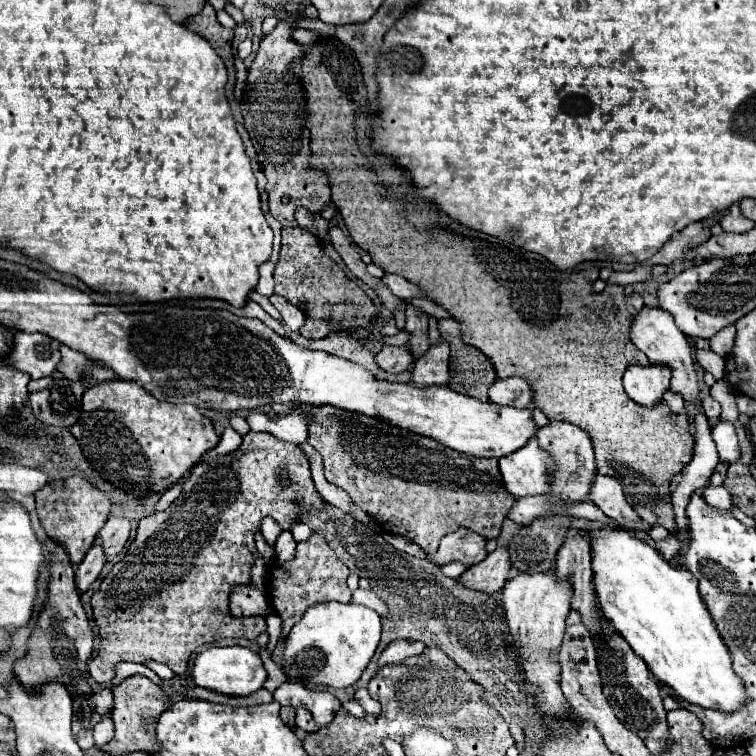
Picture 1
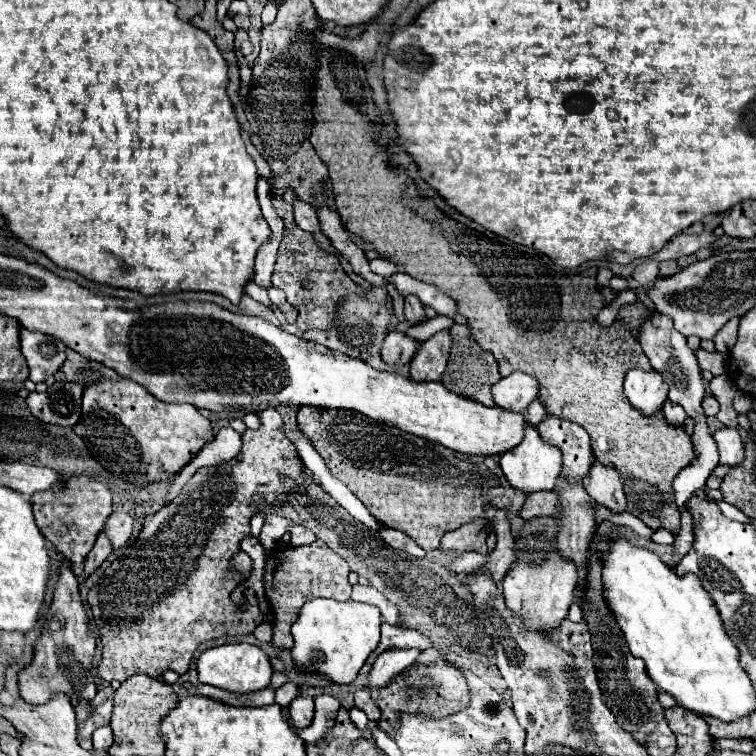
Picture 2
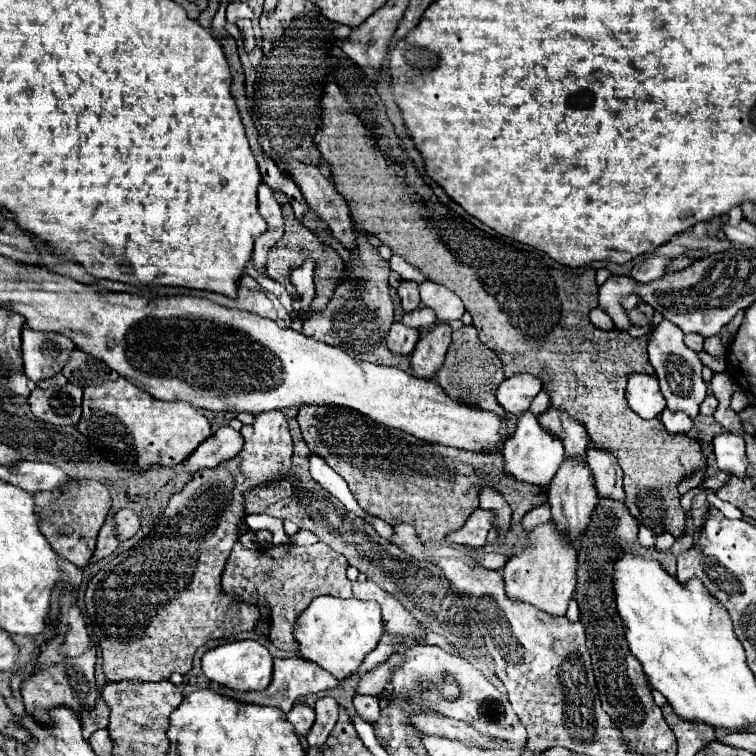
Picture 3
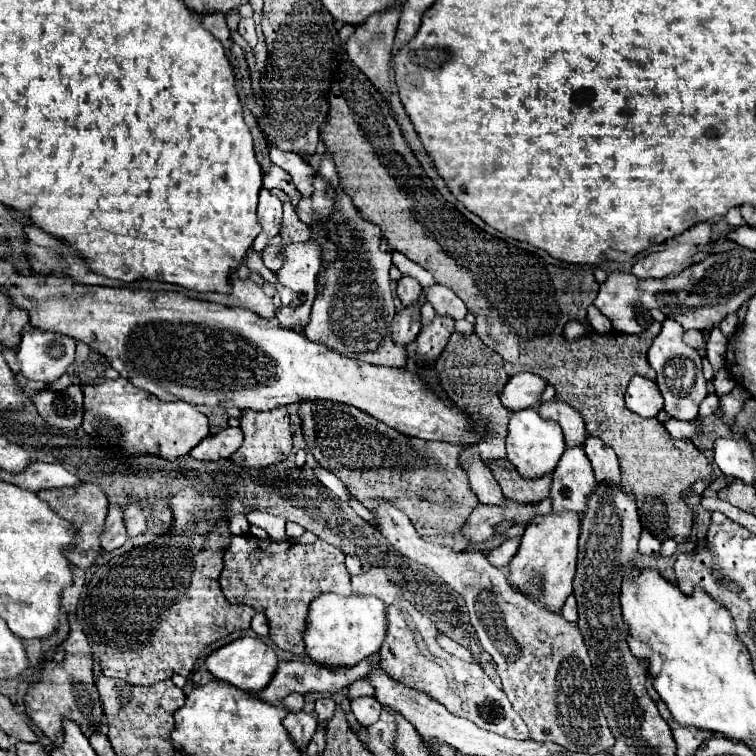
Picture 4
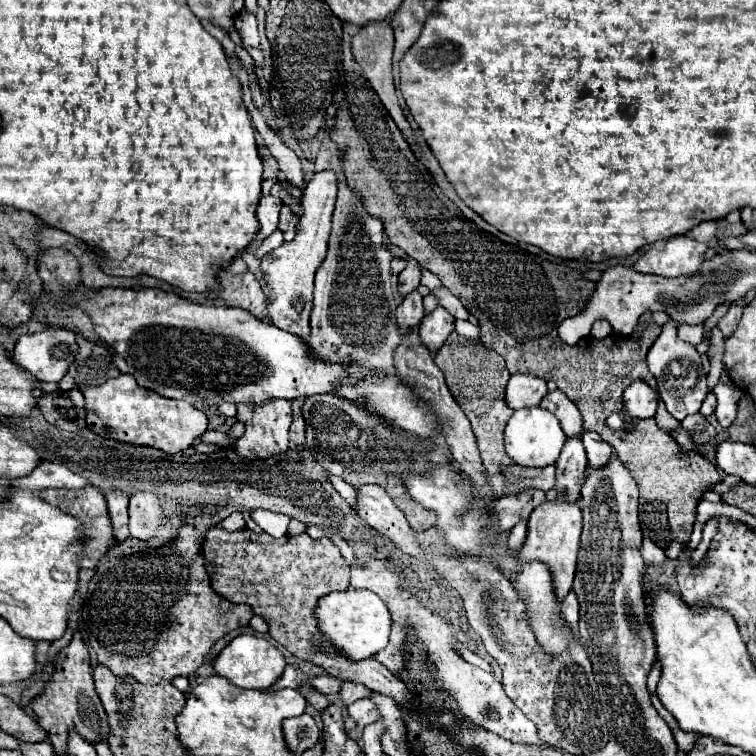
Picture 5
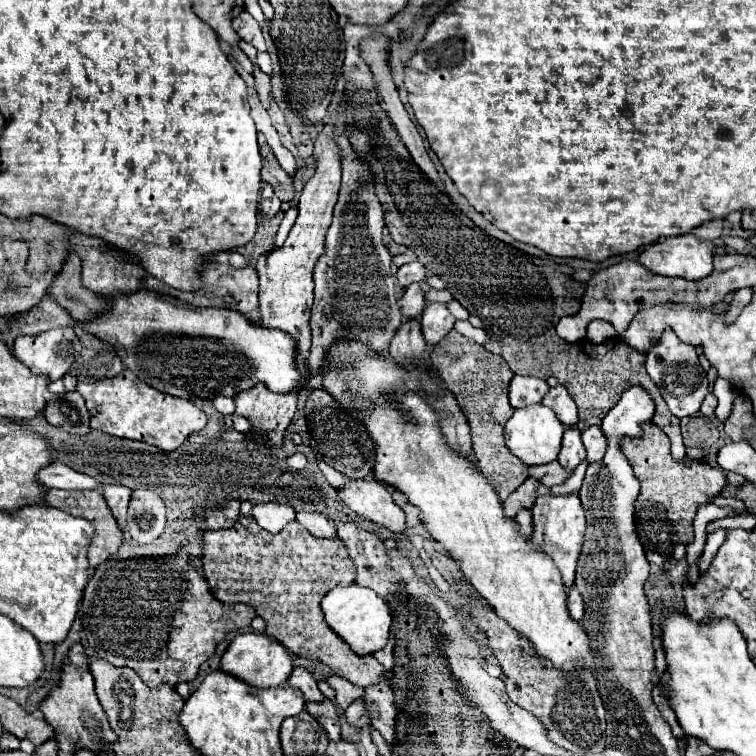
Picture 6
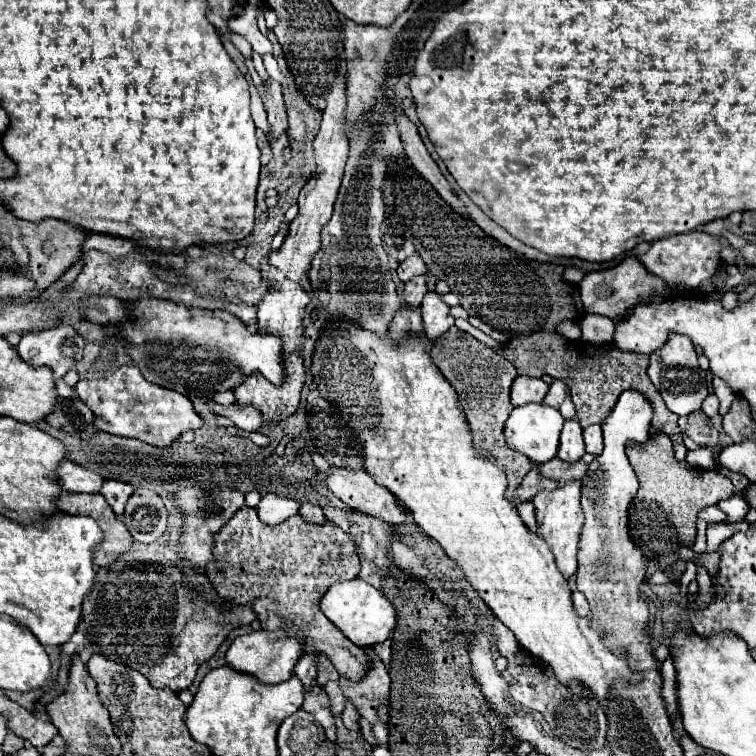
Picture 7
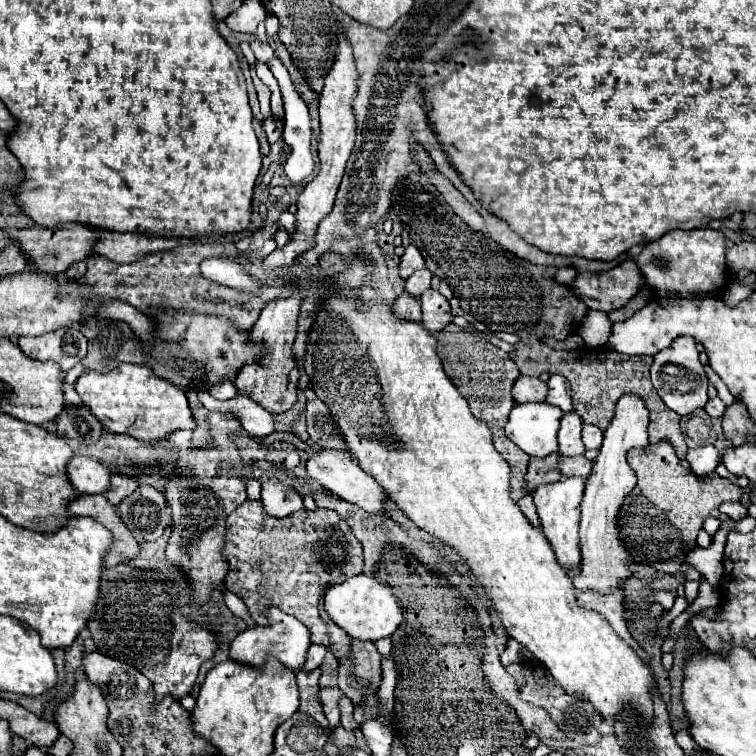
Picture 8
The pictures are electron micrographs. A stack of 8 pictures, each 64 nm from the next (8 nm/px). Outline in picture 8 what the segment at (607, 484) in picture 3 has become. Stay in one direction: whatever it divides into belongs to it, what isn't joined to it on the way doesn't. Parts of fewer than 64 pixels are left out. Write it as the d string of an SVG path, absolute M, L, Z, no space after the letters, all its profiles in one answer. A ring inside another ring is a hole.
M584 424L582 440L584 440L586 448L600 448L600 444L602 444L602 430L596 428L594 424Z

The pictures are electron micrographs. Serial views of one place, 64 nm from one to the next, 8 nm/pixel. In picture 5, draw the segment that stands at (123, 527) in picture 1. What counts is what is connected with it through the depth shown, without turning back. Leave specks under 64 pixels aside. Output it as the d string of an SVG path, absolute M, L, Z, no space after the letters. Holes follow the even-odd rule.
M136 492L130 498L128 516L130 516L130 536L140 540L148 540L164 520L160 500L150 492Z

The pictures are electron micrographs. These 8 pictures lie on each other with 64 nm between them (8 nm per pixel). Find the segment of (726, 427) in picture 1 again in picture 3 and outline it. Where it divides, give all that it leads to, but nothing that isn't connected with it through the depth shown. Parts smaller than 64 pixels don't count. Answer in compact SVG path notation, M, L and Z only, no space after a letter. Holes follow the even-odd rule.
M734 432L718 434L712 440L712 444L714 444L714 454L716 454L716 462L720 470L740 478L746 476L748 458L744 452L744 438L740 434L734 434Z

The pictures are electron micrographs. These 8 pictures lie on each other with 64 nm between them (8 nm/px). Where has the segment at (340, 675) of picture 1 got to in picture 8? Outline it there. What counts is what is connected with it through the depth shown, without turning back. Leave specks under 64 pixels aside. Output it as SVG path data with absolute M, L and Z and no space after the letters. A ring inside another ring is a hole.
M358 574L342 584L330 586L324 596L324 610L348 636L356 640L368 640L368 642L376 642L380 638L392 636L392 632L400 626L404 618L402 608L394 598L390 586L366 574Z

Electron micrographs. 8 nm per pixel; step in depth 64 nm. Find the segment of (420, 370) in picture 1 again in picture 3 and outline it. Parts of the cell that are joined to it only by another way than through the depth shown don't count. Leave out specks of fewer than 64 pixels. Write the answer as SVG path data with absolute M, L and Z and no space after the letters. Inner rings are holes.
M442 324L418 340L418 344L412 352L412 358L410 358L412 374L416 378L434 378L436 376L436 372L444 364L446 350L450 346L450 334L452 334L452 328Z

